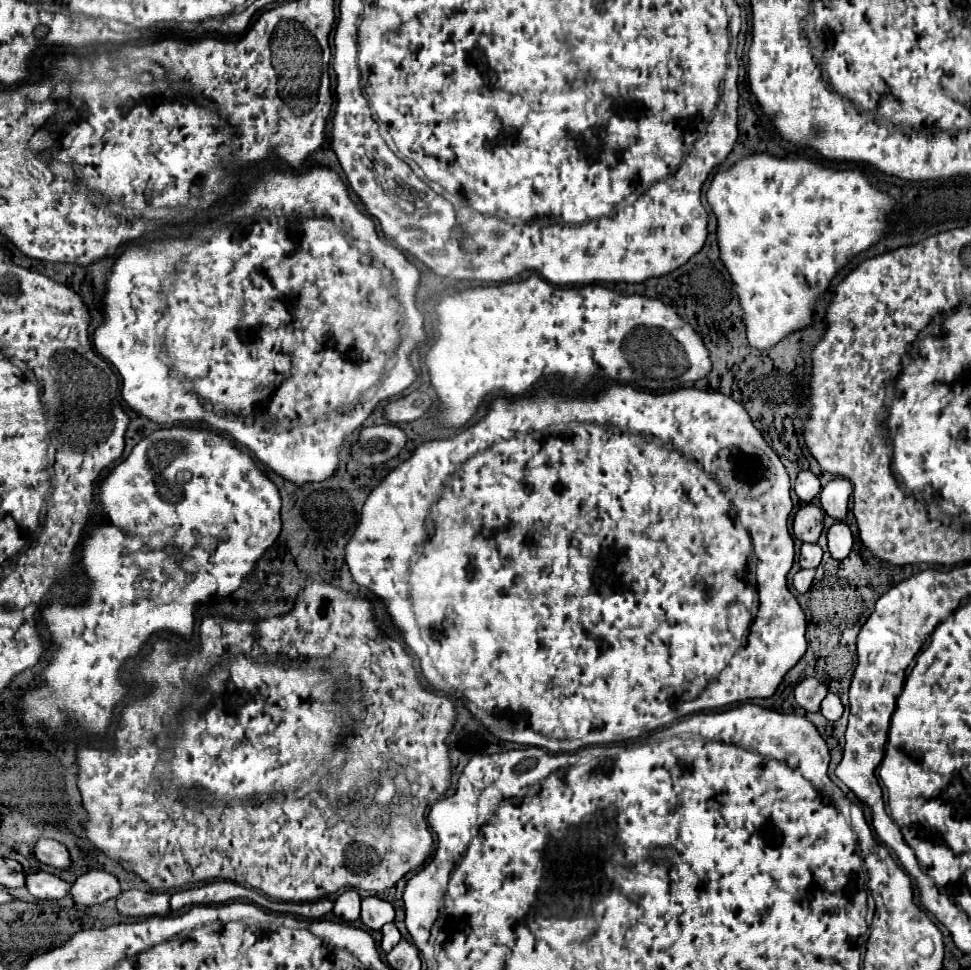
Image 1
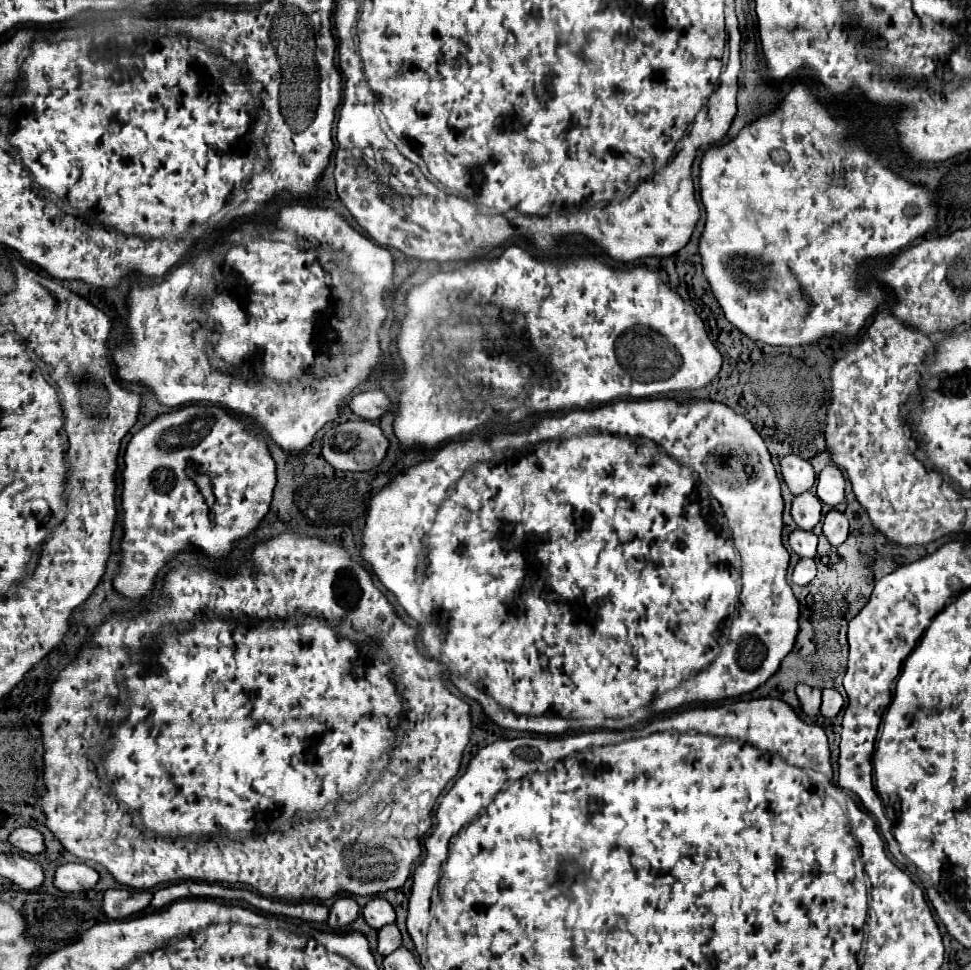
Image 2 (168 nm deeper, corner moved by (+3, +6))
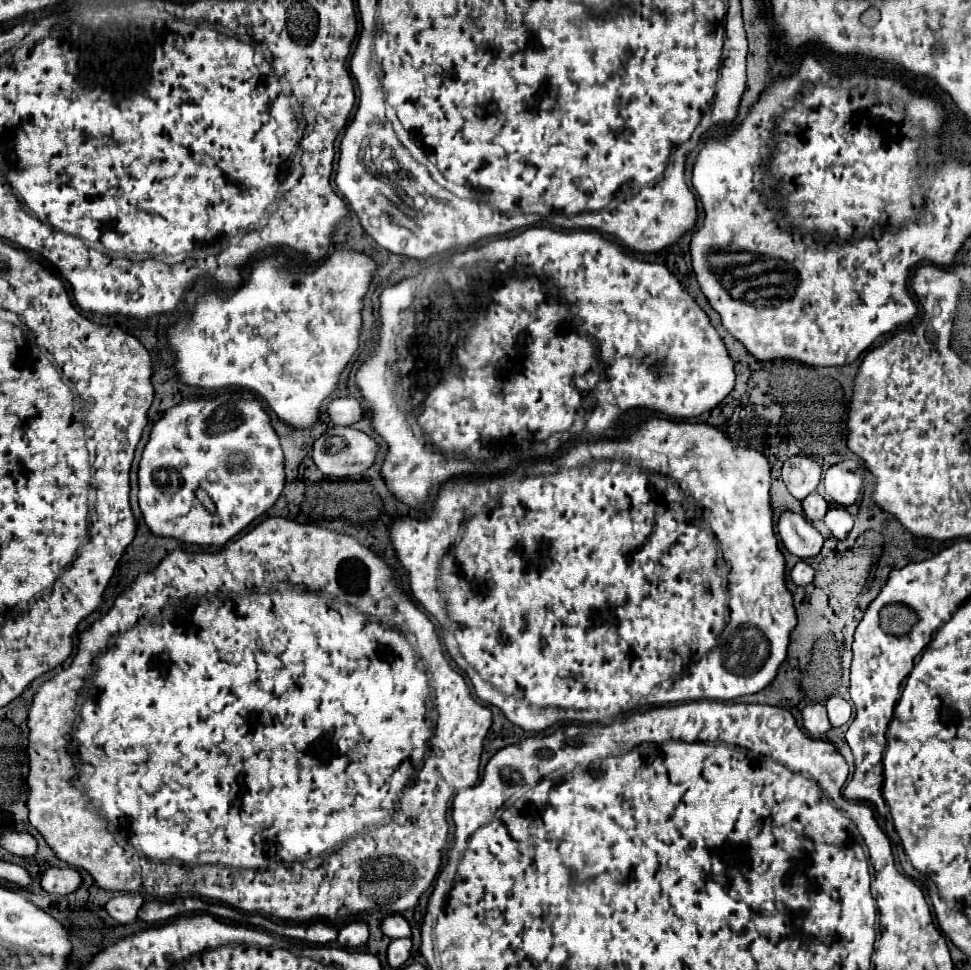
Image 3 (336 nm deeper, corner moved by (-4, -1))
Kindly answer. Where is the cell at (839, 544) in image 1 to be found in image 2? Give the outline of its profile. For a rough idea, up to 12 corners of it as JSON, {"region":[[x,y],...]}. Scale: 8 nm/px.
{"region":[[837,509],[823,519],[823,533],[831,545],[841,545],[849,521]]}

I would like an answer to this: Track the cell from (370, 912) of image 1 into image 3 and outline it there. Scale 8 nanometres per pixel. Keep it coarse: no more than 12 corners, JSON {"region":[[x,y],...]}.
{"region":[[400,914],[384,918],[380,928],[388,938],[408,938],[410,926]]}

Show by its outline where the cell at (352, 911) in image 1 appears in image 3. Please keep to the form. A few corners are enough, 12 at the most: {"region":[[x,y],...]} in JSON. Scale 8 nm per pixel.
{"region":[[362,920],[340,928],[338,942],[348,950],[366,944],[368,924]]}

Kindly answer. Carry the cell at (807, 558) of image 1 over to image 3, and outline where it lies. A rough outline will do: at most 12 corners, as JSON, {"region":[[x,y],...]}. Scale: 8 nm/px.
{"region":[[782,514],[778,534],[786,550],[812,558],[820,532],[802,514]]}

